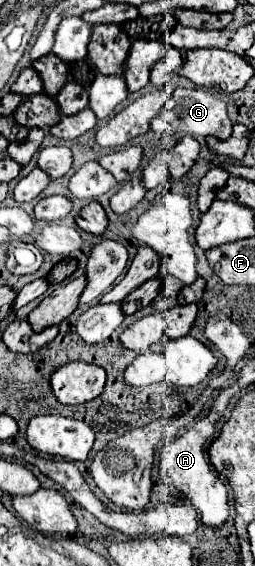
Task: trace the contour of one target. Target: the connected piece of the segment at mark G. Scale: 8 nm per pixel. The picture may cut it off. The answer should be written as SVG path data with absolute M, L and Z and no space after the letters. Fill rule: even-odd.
M175 89L169 103L161 109L159 117L151 123L153 131L159 131L159 121L169 131L179 131L179 133L185 133L191 137L209 137L211 135L211 137L225 141L225 139L229 139L229 135L233 131L233 123L227 115L225 101L217 99L213 93L209 93L205 89Z

